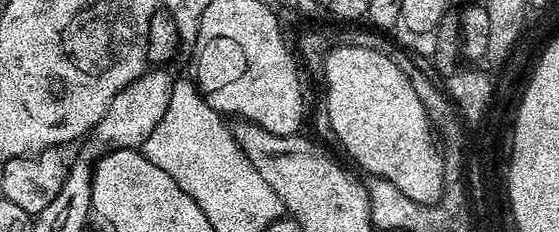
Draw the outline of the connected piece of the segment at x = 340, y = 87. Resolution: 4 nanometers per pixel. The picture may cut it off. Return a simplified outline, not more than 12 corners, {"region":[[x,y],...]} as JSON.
{"region":[[383,52],[324,55],[342,148],[408,198],[437,194],[428,114]]}

